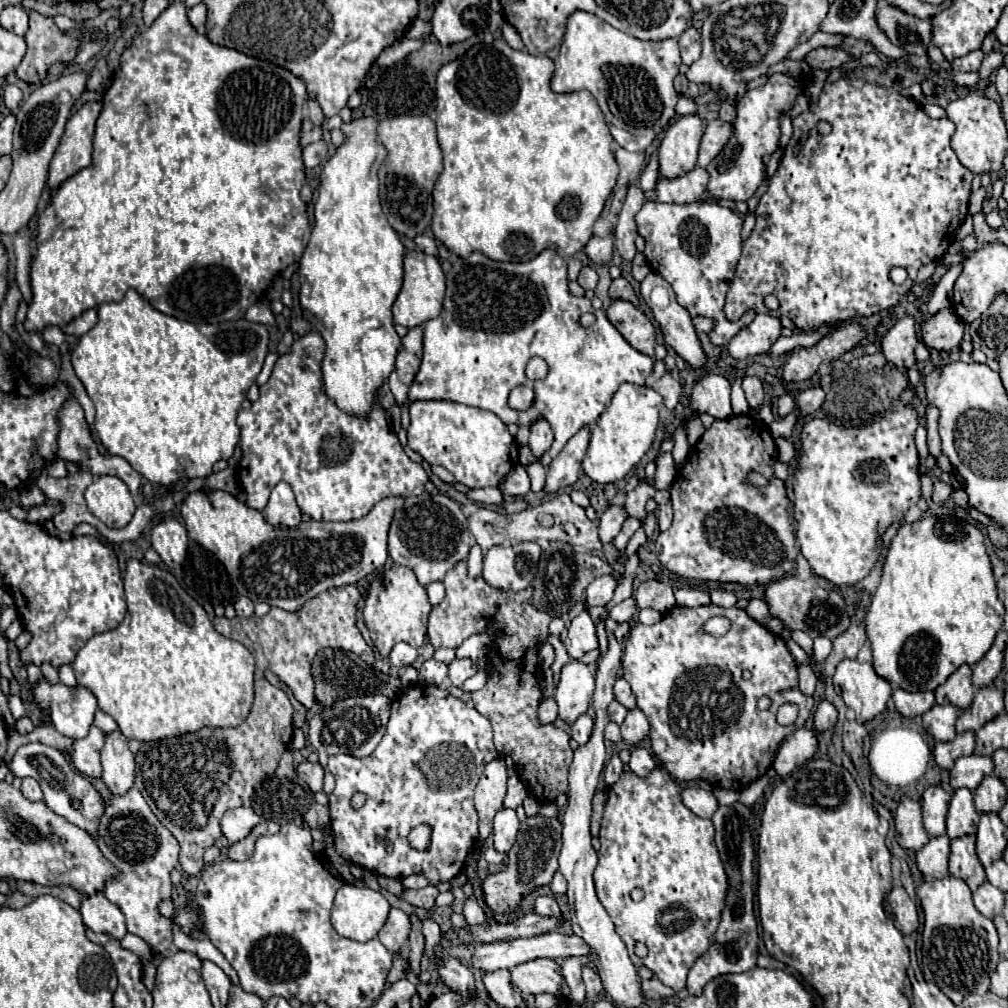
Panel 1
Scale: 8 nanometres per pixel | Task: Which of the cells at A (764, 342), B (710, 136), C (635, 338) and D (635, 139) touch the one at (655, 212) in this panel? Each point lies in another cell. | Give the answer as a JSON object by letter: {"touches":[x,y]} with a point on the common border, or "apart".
{"A":{"touches":[742,328]},"B":"apart","C":"apart","D":"apart"}

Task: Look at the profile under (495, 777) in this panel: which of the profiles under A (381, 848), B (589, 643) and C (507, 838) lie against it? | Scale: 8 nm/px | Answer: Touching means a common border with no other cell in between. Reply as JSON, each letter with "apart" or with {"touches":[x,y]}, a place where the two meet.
{"A":{"touches":[474,802]},"B":"apart","C":{"touches":[493,822]}}

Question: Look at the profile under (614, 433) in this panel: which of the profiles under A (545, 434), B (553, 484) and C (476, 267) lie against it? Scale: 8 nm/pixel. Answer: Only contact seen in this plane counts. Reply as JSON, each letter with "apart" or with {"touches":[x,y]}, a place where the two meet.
{"A":"apart","B":{"touches":[586,450]},"C":{"touches":[612,396]}}

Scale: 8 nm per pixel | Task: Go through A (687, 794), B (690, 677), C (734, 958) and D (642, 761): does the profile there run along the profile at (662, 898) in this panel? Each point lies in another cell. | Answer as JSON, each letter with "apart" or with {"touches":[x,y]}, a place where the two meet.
{"A":{"touches":[690,809]},"B":{"touches":[669,774]},"C":{"touches":[724,899]},"D":{"touches":[638,775]}}

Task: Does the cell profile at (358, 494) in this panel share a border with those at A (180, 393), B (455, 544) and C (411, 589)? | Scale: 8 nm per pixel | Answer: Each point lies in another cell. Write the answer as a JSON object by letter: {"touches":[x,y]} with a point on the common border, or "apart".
{"A":{"touches":[238,425]},"B":{"touches":[414,495]},"C":"apart"}

